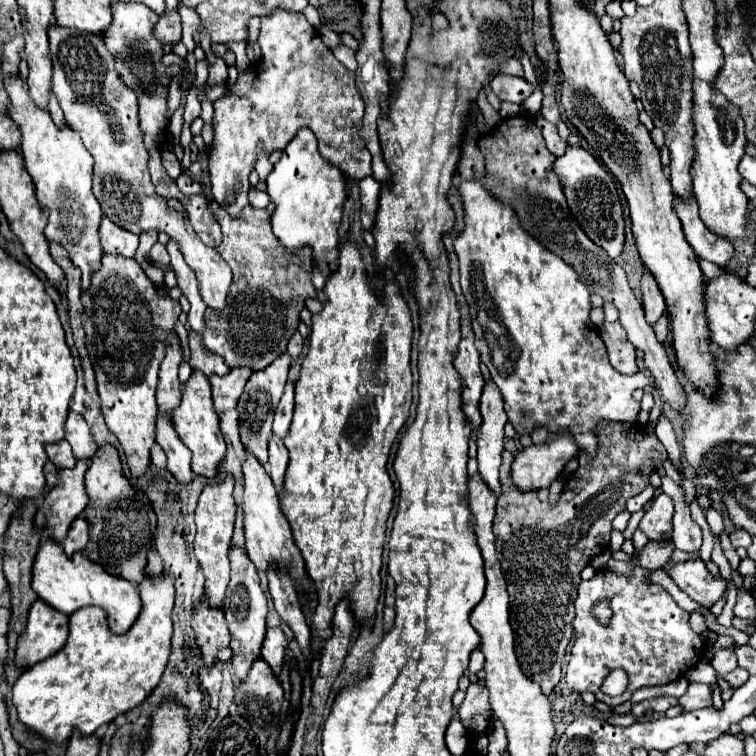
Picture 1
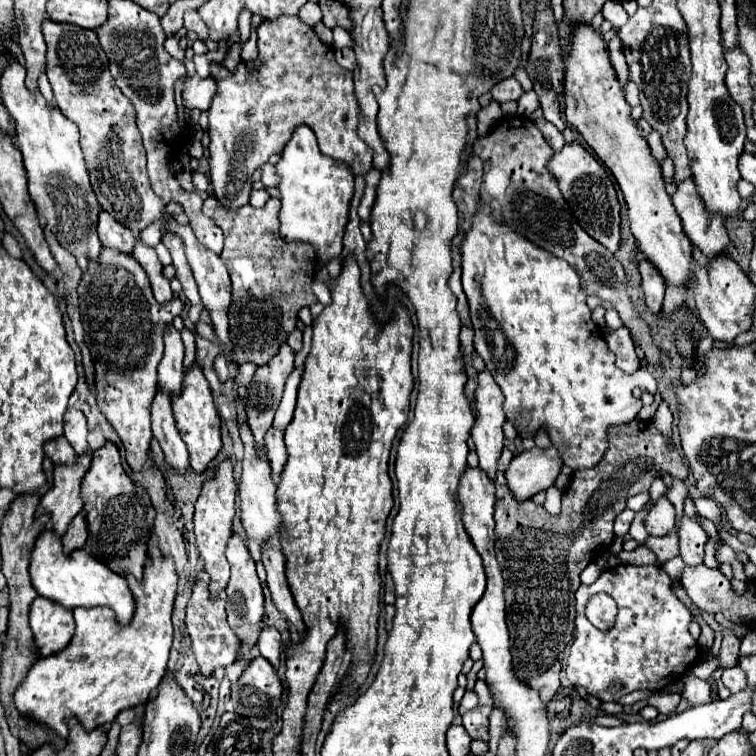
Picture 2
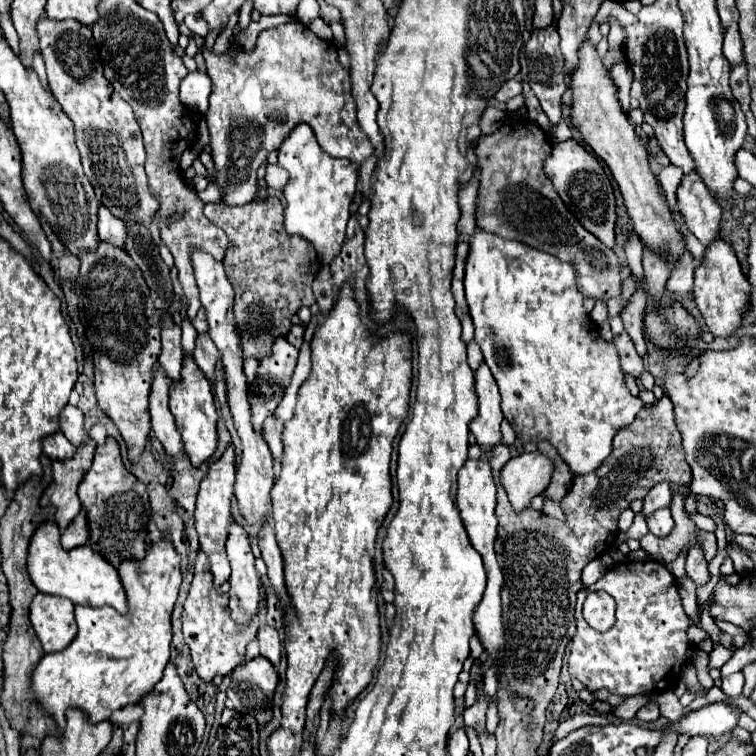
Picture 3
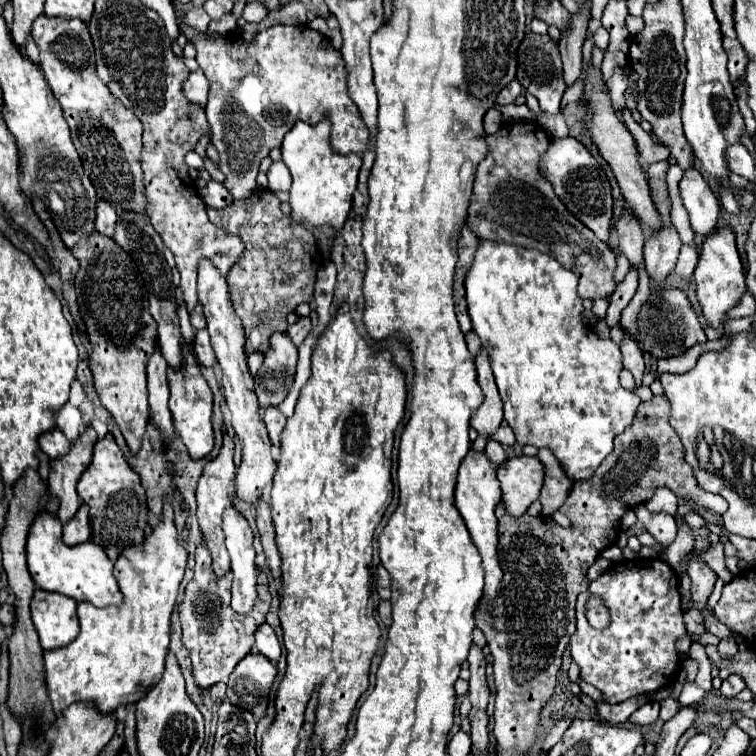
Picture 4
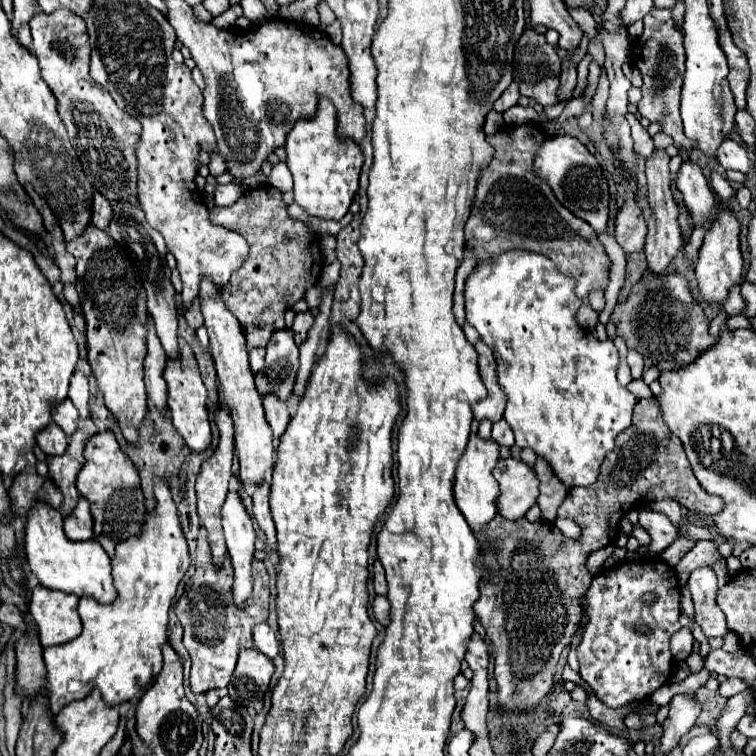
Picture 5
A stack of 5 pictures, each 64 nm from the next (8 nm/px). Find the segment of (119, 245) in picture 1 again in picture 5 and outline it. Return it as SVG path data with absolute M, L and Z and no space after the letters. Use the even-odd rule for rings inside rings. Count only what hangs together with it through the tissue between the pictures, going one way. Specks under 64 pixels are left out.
M94 192L94 200L92 200L92 224L94 224L96 228L106 230L110 218L112 218L110 202L108 202L106 196L102 196L100 192Z

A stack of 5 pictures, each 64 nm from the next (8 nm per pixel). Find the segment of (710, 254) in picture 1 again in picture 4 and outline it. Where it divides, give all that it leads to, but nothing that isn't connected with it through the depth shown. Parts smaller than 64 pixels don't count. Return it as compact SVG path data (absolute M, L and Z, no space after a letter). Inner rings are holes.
M696 168L684 170L684 176L680 180L680 196L690 214L692 230L696 234L708 236L716 228L720 204Z

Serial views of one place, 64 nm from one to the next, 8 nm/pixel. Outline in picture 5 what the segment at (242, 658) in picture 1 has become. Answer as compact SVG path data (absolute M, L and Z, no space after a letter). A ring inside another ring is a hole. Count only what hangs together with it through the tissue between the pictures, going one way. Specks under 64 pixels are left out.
M230 490L226 496L226 502L222 506L222 526L234 566L234 602L242 606L252 594L250 562L254 558L256 532L238 490Z

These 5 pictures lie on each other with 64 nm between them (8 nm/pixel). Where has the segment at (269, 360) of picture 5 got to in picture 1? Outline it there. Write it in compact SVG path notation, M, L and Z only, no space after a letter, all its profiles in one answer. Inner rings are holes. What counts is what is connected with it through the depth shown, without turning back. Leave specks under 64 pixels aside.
M284 352L282 356L278 356L278 360L274 360L268 368L264 368L262 372L254 372L252 378L246 382L244 392L240 396L238 402L238 414L240 414L240 438L246 450L250 450L260 464L268 464L268 436L272 434L272 420L274 420L274 410L282 398L284 392L284 384L288 380L288 370L290 370L290 354Z

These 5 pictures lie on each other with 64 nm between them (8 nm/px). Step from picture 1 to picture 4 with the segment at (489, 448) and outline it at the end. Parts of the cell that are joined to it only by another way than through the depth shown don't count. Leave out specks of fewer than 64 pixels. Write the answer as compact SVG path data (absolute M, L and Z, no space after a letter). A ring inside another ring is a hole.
M480 348L476 356L476 368L478 368L478 382L484 390L484 402L480 408L472 414L472 428L478 432L486 432L488 436L494 434L502 422L502 398L498 394L498 386L494 382L494 374L490 368L490 356L484 348Z

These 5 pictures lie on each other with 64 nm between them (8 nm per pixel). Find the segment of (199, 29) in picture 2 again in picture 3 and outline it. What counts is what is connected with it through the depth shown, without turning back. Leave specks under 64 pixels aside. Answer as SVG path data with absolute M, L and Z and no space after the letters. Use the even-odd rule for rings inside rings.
M190 14L184 18L184 24L196 34L196 36L206 36L208 34L208 24L202 18L202 14Z

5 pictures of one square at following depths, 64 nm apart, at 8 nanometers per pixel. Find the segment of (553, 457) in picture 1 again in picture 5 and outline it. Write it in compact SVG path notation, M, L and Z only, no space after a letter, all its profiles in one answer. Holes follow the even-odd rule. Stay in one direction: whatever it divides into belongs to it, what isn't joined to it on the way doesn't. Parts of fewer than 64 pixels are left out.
M500 458L492 474L500 486L498 512L506 520L522 518L538 498L538 478L534 470L522 460Z

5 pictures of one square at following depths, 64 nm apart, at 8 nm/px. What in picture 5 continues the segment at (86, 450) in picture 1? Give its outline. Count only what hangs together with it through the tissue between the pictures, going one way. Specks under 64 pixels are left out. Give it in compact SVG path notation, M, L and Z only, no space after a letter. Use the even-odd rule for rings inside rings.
M66 398L66 400L62 400L60 404L56 404L54 408L52 408L52 420L68 434L68 436L72 436L74 434L74 430L76 430L76 418L78 418L78 410L76 410L76 406L72 404L72 400L70 398Z

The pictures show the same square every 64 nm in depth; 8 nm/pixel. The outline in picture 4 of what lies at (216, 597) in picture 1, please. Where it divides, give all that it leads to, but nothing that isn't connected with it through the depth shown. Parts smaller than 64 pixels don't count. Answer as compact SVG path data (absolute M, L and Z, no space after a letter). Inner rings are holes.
M226 426L222 428L224 432L224 444L220 448L220 454L206 462L204 466L204 472L198 480L198 488L196 488L196 498L198 498L198 522L200 522L200 530L204 534L204 540L206 540L206 546L212 554L212 568L216 572L216 576L224 576L228 570L230 570L230 556L226 552L226 546L224 546L224 532L222 532L222 514L224 514L224 508L230 504L230 496L228 496L228 486L236 474L236 468L234 468L234 462L232 462L232 452L234 452L234 440L232 436L228 434Z

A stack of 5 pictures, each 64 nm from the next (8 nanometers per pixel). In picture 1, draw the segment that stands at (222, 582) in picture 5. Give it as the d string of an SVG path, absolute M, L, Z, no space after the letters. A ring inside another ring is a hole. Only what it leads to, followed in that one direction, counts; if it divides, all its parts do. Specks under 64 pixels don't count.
M206 594L192 606L192 630L196 644L202 652L204 664L212 666L216 662L228 662L232 656L230 630L222 608L210 608L206 604Z

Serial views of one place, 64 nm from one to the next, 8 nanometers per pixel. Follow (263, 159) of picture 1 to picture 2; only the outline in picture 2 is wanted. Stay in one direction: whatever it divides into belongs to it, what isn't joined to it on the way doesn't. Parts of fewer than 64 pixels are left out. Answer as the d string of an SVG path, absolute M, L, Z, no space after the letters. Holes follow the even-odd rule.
M272 164L262 166L262 182L264 182L264 188L276 188L278 186L278 172Z

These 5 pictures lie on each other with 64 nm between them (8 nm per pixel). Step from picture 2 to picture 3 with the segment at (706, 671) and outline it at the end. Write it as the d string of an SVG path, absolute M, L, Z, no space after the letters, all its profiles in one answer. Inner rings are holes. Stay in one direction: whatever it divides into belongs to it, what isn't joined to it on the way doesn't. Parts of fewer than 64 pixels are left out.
M716 646L710 654L710 668L722 668L730 658L732 658L734 650L732 648L726 648L726 646Z

